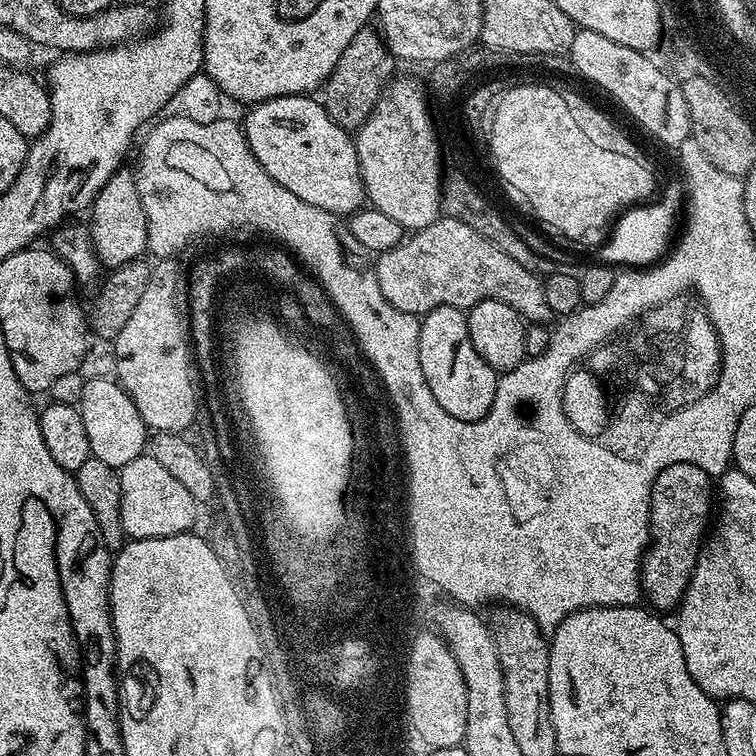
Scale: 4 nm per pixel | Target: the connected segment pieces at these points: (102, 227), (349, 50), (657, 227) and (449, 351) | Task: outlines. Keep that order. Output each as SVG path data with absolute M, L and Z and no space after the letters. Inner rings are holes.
M121 167L102 186L102 190L92 202L90 209L92 224L92 245L96 257L105 269L111 270L126 262L141 259L148 252L148 231L146 230L146 210L142 210L142 198L138 198L136 174L131 167Z
M365 26L354 34L350 46L342 50L342 58L338 58L338 66L328 75L328 81L322 89L322 103L326 114L338 126L349 132L359 130L370 118L378 98L385 88L392 83L398 61L388 45L384 43L383 36L375 27ZM324 95L324 96L323 96Z
M672 180L665 186L662 199L639 204L617 217L610 238L600 250L598 258L601 263L609 266L620 264L619 267L622 268L649 267L667 253L673 239L676 216L679 212L681 215L686 200L683 183L677 180Z
M438 306L423 313L418 338L418 358L422 358L422 374L426 374L426 386L438 398L438 406L454 418L475 425L489 415L494 402L498 374L474 350L470 342L470 330L465 309L454 306Z

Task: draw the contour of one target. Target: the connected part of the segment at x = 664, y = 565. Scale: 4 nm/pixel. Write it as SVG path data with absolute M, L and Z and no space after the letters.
M693 464L666 466L656 475L652 487L648 531L650 543L640 562L640 587L642 596L653 609L672 609L683 599L684 590L692 576L692 570L700 555L704 540L704 526L708 520L710 500L714 490L710 488L711 477L706 470Z

